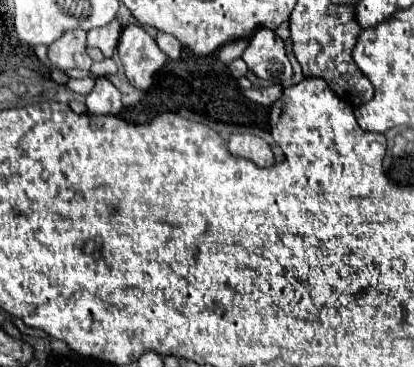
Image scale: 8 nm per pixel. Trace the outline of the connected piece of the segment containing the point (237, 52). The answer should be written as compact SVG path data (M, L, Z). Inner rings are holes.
M243 39L243 41L235 41L235 43L229 43L229 45L223 45L223 47L219 49L219 61L229 63L229 61L233 61L233 59L239 59L239 57L243 55L245 47L247 47L247 39Z

